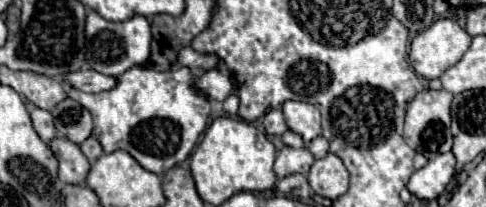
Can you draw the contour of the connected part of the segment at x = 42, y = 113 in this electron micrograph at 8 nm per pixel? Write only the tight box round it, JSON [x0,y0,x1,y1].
[31,108,57,142]

